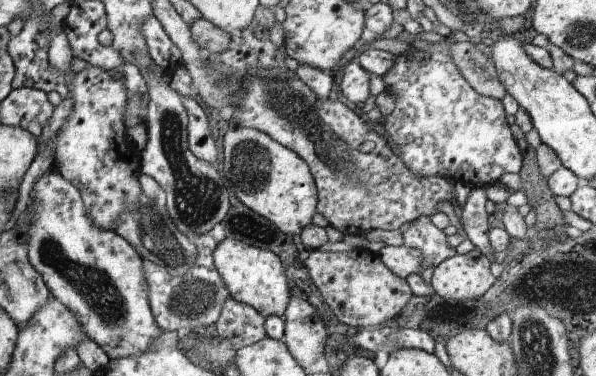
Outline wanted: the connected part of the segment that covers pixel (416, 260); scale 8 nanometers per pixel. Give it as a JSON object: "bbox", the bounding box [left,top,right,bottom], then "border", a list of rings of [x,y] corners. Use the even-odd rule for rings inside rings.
{"bbox":[379,246,423,278],"border":[[[389,246],[379,251],[383,263],[399,278],[407,278],[410,274],[420,274],[423,267],[423,256],[416,248]]]}

